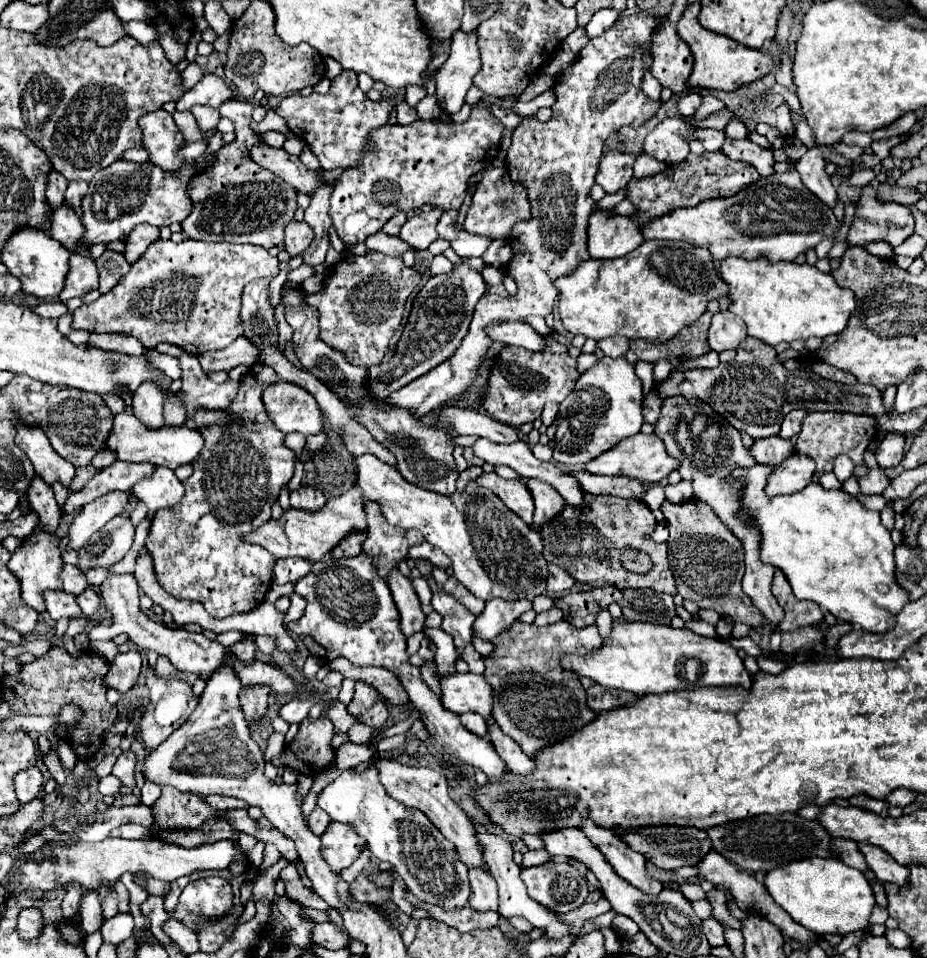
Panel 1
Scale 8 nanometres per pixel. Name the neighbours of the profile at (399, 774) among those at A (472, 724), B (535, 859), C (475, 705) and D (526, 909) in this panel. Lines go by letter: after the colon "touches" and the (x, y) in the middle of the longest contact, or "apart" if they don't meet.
A: apart
B: apart
C: apart
D: touches (483, 849)

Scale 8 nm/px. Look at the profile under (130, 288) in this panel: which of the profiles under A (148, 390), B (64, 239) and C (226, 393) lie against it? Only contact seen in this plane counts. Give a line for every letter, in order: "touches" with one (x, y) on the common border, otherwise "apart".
A: apart
B: apart
C: touches (190, 353)

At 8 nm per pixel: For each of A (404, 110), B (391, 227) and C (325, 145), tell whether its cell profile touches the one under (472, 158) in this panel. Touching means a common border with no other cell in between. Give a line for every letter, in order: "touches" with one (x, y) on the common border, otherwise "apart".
A: touches (408, 124)
B: touches (391, 217)
C: touches (365, 146)

